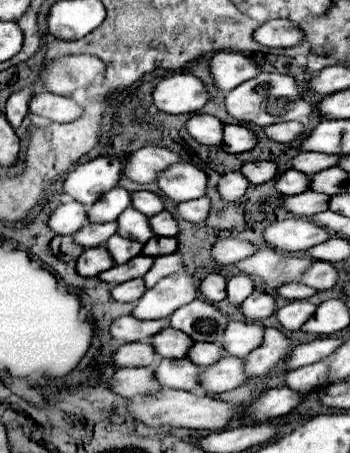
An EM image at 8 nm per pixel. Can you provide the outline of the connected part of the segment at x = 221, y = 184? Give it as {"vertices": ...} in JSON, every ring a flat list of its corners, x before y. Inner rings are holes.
{"vertices":[[240,171,226,173,218,181,218,191,220,191,220,195,222,195,224,201,236,201,236,199,240,199,246,193,248,187,250,187,250,181]]}

